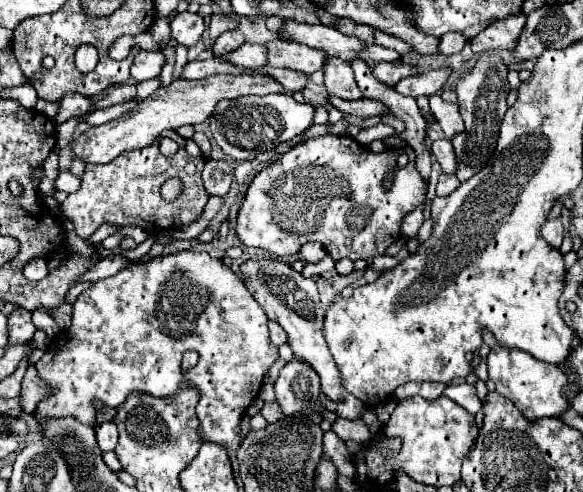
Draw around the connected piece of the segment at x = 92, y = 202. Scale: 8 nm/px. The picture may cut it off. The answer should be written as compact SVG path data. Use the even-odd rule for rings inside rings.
M165 131L146 149L122 153L120 157L116 157L116 161L108 165L86 165L80 189L76 193L70 193L66 201L60 205L66 217L74 223L76 235L86 239L104 223L136 225L152 235L164 229L176 229L192 223L202 213L208 201L208 193L204 191L204 185L200 181L200 173L204 169L204 157L190 157L184 145L186 141L176 131ZM162 137L174 139L180 145L180 149L174 155L164 157L159 151ZM172 177L180 179L184 187L176 201L166 201L160 195L160 187L166 179Z

